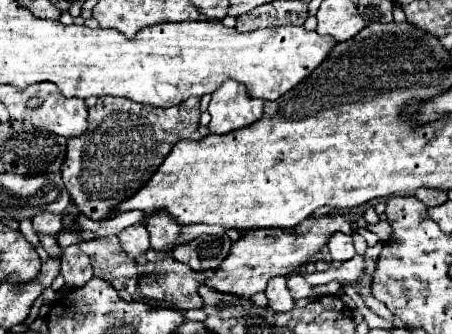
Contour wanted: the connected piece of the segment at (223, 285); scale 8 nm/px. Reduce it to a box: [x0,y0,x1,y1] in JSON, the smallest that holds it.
[205,215,353,297]

